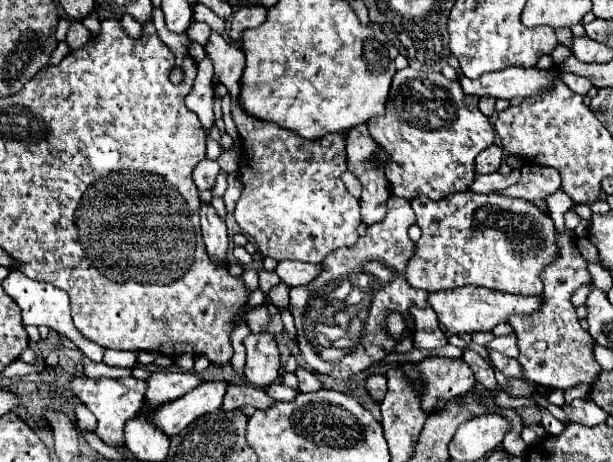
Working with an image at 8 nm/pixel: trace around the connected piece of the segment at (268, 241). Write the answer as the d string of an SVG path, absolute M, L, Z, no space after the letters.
M214 31L205 52L213 62L215 76L229 90L231 114L243 140L243 156L239 162L243 192L235 208L235 220L241 232L255 240L263 256L309 264L319 264L337 248L357 244L357 228L361 224L359 200L351 196L341 182L341 174L347 170L345 138L341 134L325 134L319 140L305 140L297 132L247 114L239 102L245 54L229 46Z

